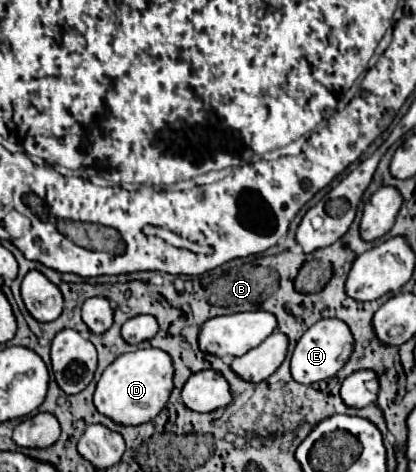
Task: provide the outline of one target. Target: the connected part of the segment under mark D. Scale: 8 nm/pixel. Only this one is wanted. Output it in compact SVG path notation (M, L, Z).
M145 348L145 350L121 354L101 374L95 388L93 404L97 412L111 418L115 424L141 426L145 422L151 422L165 408L173 388L171 376L173 376L171 358L163 350Z

